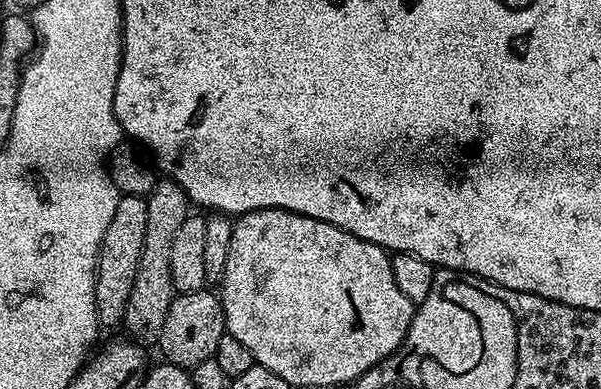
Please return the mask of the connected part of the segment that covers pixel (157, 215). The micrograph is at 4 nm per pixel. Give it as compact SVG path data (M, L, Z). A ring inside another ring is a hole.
M168 180L158 181L153 187L153 191L145 198L147 204L147 232L143 235L143 252L139 256L139 272L135 272L135 284L131 288L129 297L129 307L125 310L124 329L129 329L128 333L134 339L141 338L156 339L163 328L163 320L167 320L167 308L172 304L175 297L173 280L169 277L169 261L171 260L171 244L175 244L175 235L179 228L191 217L191 203L189 197L179 188L177 182Z

